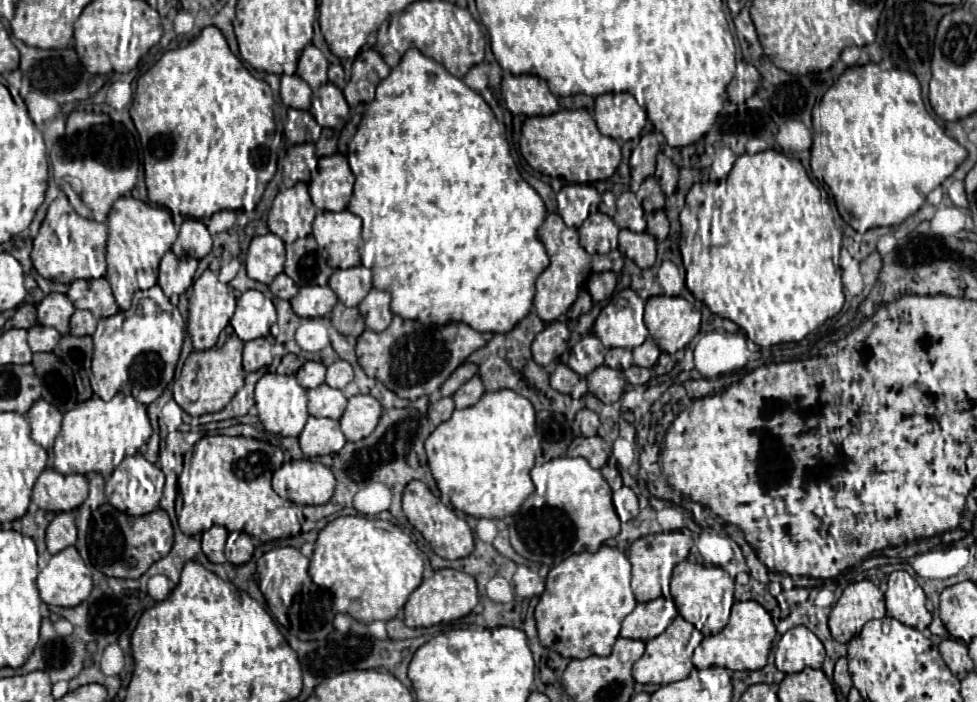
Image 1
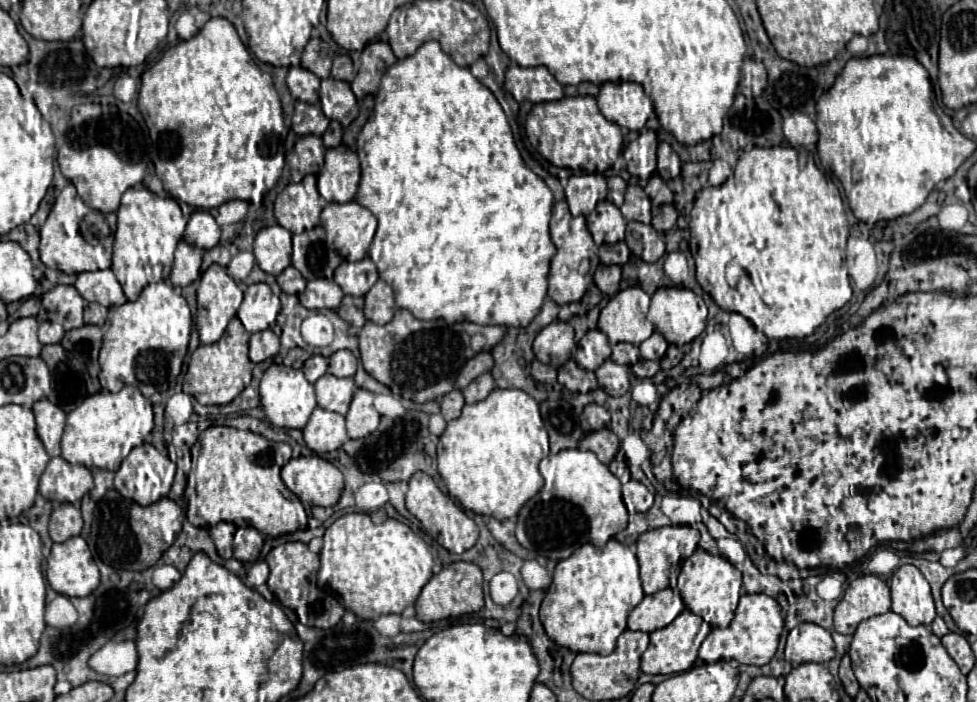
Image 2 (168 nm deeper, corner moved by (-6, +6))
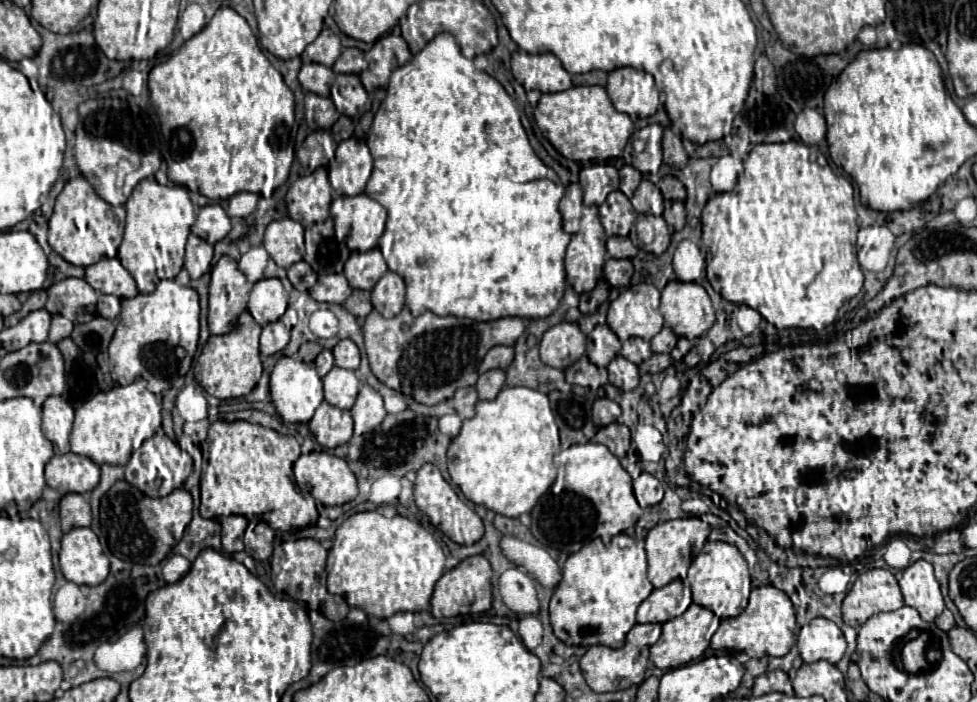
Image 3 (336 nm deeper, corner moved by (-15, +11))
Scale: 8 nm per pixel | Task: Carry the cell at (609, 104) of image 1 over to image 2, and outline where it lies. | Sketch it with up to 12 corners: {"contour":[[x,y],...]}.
{"contour":[[606,82],[596,100],[606,120],[642,130],[652,100],[634,82]]}

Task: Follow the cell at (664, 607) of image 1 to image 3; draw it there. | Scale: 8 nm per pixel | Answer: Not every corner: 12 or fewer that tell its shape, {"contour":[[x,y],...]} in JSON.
{"contour":[[675,579],[639,605],[636,621],[665,623],[692,602],[690,588]]}

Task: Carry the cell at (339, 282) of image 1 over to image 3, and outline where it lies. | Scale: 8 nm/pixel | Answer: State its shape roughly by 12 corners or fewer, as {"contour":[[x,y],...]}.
{"contour":[[379,249],[353,251],[345,277],[353,289],[373,289],[387,273]]}

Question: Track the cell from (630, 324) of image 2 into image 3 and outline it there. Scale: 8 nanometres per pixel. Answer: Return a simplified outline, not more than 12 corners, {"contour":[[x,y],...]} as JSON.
{"contour":[[639,283],[611,301],[621,341],[651,341],[663,327],[657,287]]}

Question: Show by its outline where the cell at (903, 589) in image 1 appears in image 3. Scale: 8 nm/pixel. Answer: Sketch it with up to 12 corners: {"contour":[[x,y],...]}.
{"contour":[[925,559],[903,571],[905,605],[925,621],[945,609],[933,565]]}

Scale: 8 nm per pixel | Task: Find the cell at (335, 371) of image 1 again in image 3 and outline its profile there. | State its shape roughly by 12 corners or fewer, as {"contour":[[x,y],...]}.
{"contour":[[351,339],[333,347],[335,365],[359,367],[359,349]]}

